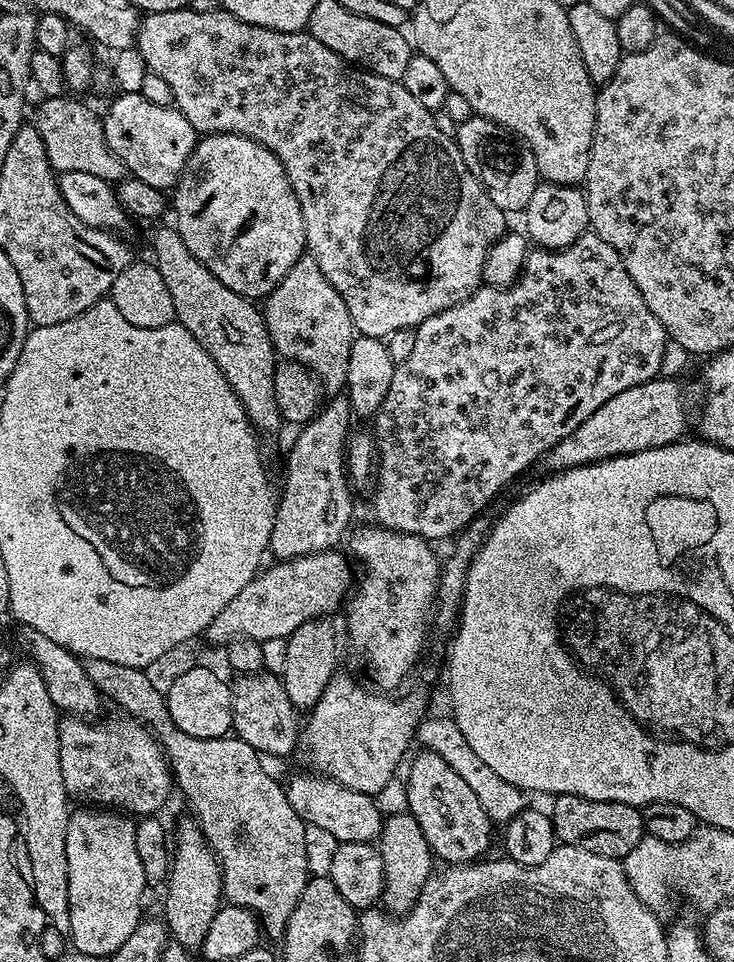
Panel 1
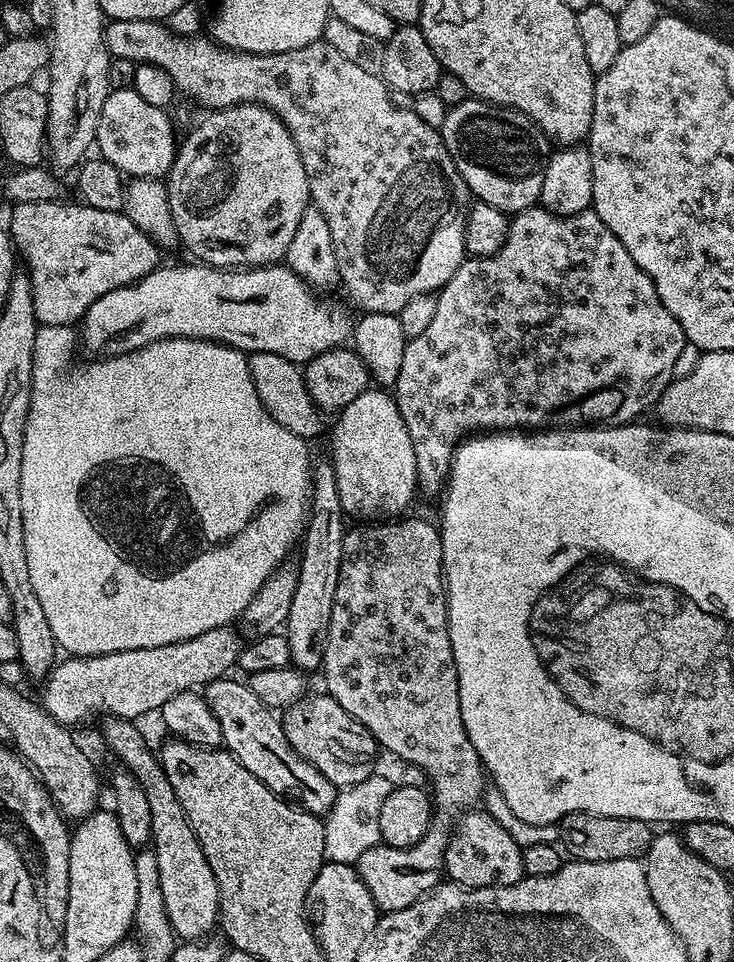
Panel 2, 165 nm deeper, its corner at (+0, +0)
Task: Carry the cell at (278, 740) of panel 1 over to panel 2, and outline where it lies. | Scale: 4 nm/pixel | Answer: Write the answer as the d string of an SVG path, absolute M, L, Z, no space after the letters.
M327 694L305 695L304 699L296 700L289 708L283 709L282 723L286 742L290 742L299 756L306 758L306 762L315 766L337 789L354 787L374 773L372 763L378 753L376 739L370 730L346 714L334 697Z

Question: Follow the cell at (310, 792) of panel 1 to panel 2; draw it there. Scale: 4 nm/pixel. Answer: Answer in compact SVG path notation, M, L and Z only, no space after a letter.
M228 679L212 680L202 688L204 701L218 718L223 747L281 800L287 800L299 811L308 812L311 816L323 817L329 813L338 795L336 785L310 762L306 762L306 758L299 756L290 742L286 742L284 726L277 713L264 705L262 698L250 690L247 682Z

